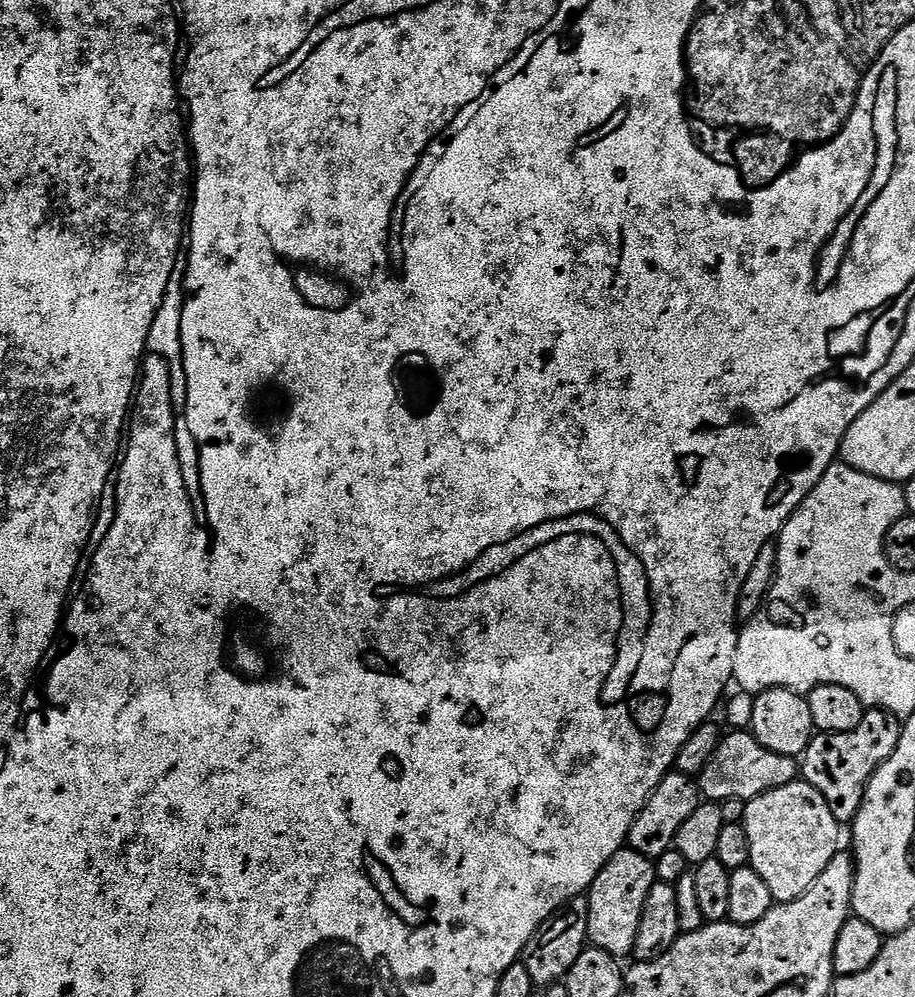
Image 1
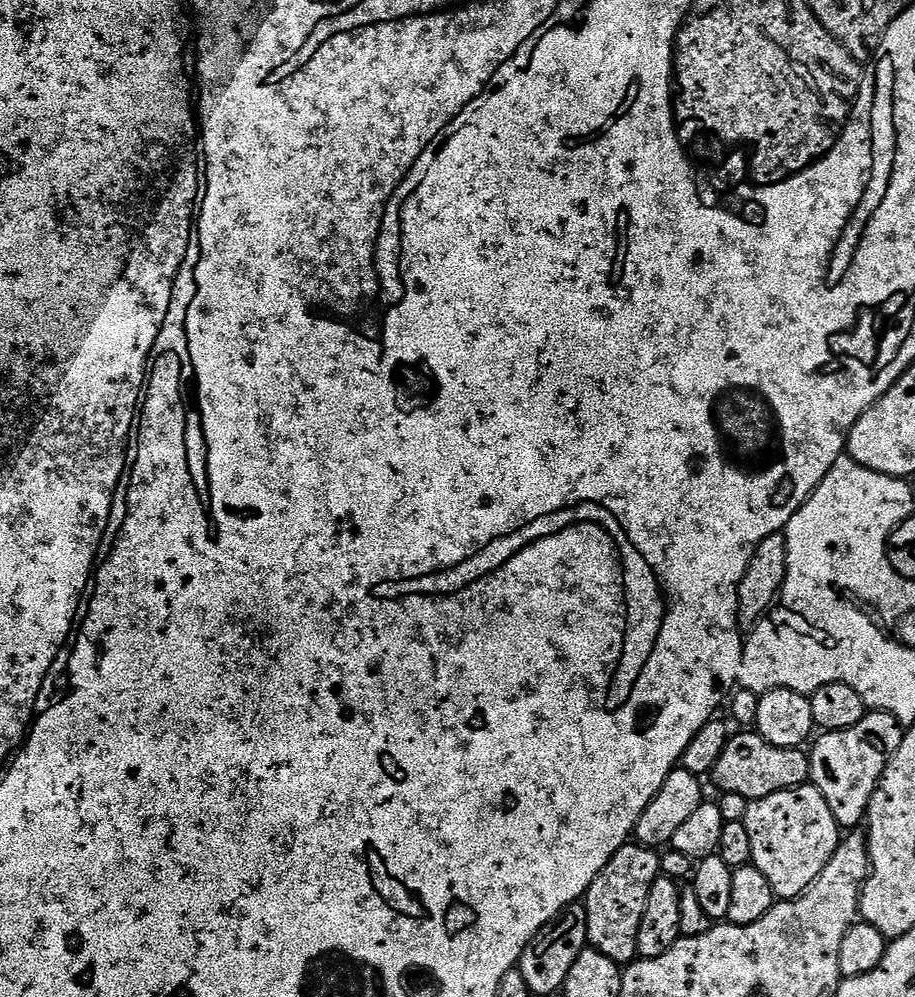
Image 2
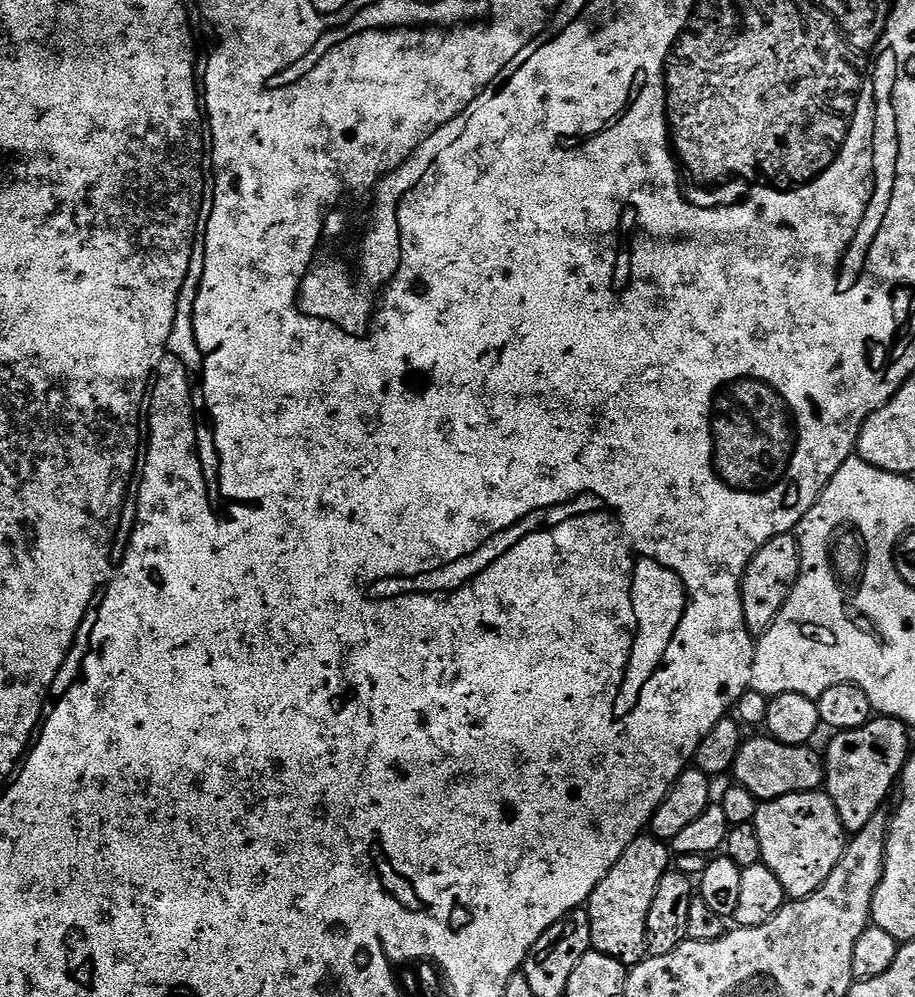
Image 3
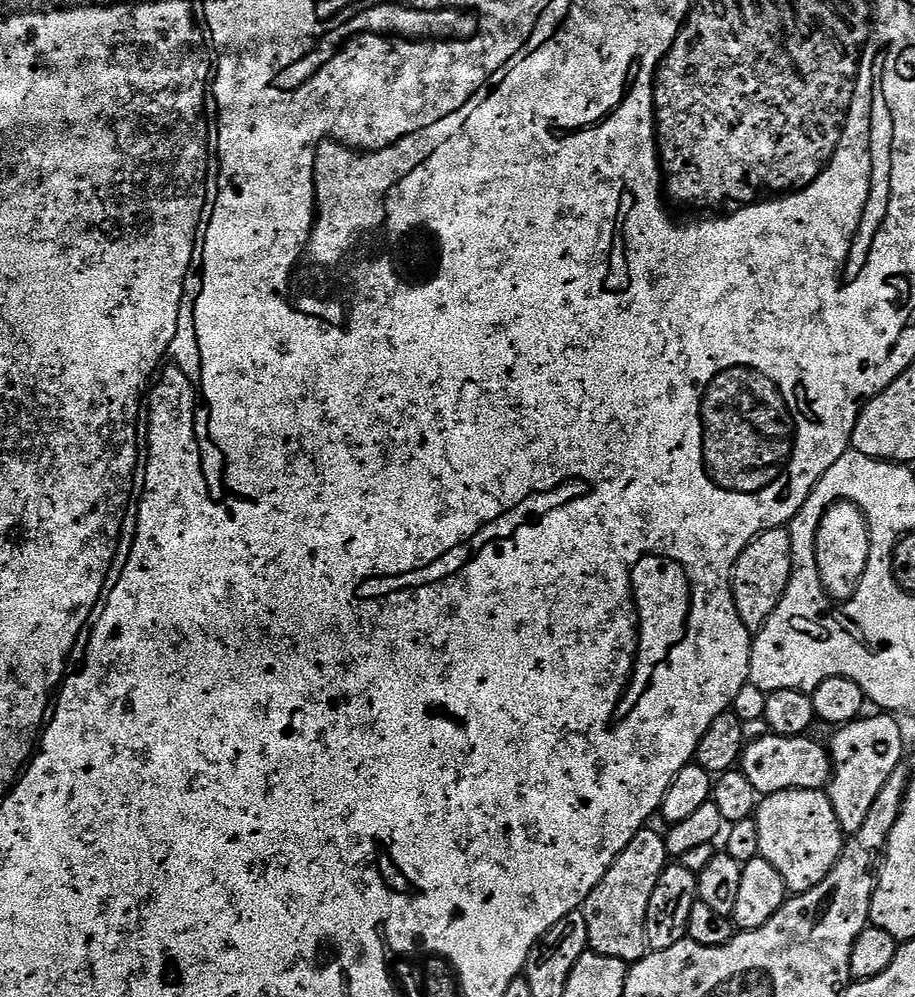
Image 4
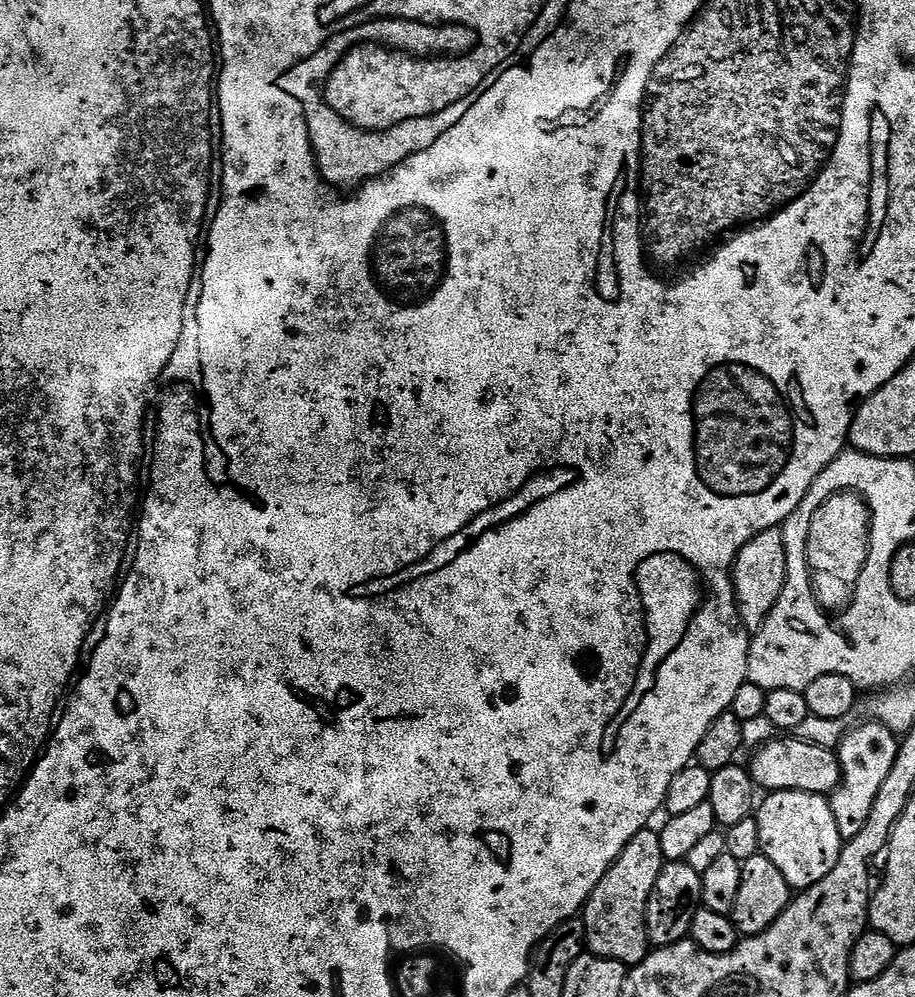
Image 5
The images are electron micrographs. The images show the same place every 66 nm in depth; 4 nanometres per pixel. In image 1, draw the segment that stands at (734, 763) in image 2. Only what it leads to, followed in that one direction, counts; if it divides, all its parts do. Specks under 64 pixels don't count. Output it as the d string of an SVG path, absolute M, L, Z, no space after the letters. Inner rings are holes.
M732 730L721 739L714 758L698 774L698 787L701 797L708 802L725 800L752 800L755 796L778 790L798 779L798 760L795 756L774 754L774 750L763 748L751 731Z

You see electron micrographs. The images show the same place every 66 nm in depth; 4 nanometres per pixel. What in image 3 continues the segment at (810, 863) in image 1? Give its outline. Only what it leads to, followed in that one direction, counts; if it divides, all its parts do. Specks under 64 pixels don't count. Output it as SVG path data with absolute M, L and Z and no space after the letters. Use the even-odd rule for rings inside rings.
M827 791L795 792L777 800L765 800L757 807L754 823L756 841L760 847L760 859L772 871L788 900L801 900L814 894L814 890L818 890L822 882L830 878L834 866L844 853L846 833Z

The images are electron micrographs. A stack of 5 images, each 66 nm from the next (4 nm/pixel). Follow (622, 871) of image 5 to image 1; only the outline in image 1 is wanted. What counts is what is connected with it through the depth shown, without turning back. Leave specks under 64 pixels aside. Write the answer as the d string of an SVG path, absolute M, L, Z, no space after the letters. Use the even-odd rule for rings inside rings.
M627 846L620 848L606 866L594 878L588 897L588 944L601 948L617 958L631 957L636 950L638 922L642 918L642 906L646 906L646 894L658 883L656 868L651 859L638 854Z

